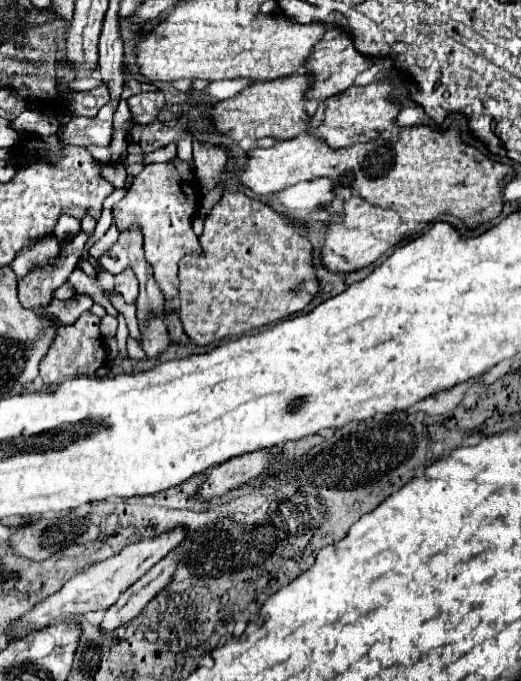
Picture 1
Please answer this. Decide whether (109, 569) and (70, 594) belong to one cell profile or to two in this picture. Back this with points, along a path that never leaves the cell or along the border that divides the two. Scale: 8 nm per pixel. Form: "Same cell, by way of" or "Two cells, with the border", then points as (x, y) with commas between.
Same cell, by way of (71, 592)

